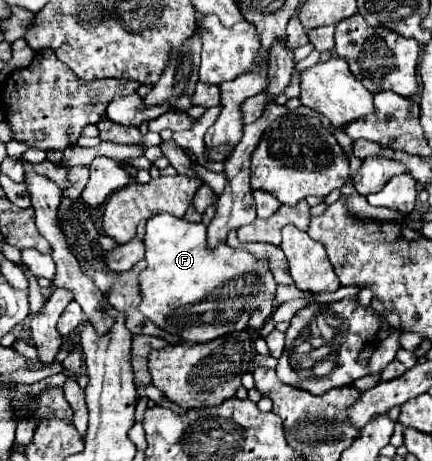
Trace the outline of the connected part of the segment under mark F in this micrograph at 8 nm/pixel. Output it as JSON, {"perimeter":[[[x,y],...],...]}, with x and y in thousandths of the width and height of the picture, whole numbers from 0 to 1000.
{"perimeter":[[[389,462],[361,466],[338,484],[333,531],[338,531],[333,562],[343,579],[324,597],[329,657],[319,670],[370,714],[412,727],[426,744],[477,744],[519,731],[523,722],[565,718],[574,709],[579,679],[588,679],[588,670],[597,670],[606,653],[634,649],[639,640],[639,610],[630,601],[620,566],[602,562],[597,570],[597,557],[588,557],[583,549],[537,540],[523,527],[505,527],[505,536],[481,540],[472,484],[440,484]]]}

